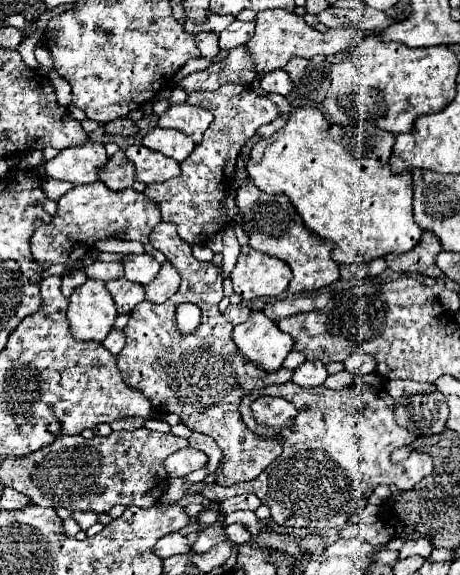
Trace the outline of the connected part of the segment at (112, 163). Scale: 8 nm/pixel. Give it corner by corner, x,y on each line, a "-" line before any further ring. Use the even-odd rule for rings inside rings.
119,149
113,157
107,159
107,163
99,171
99,181
103,181
113,191
123,191
133,185
135,181
135,167
125,157
125,153

